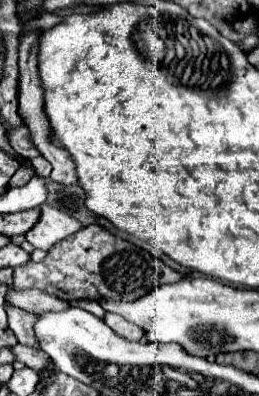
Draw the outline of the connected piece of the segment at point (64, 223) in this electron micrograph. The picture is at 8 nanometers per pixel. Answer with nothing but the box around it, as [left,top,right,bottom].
[26,205,82,251]

